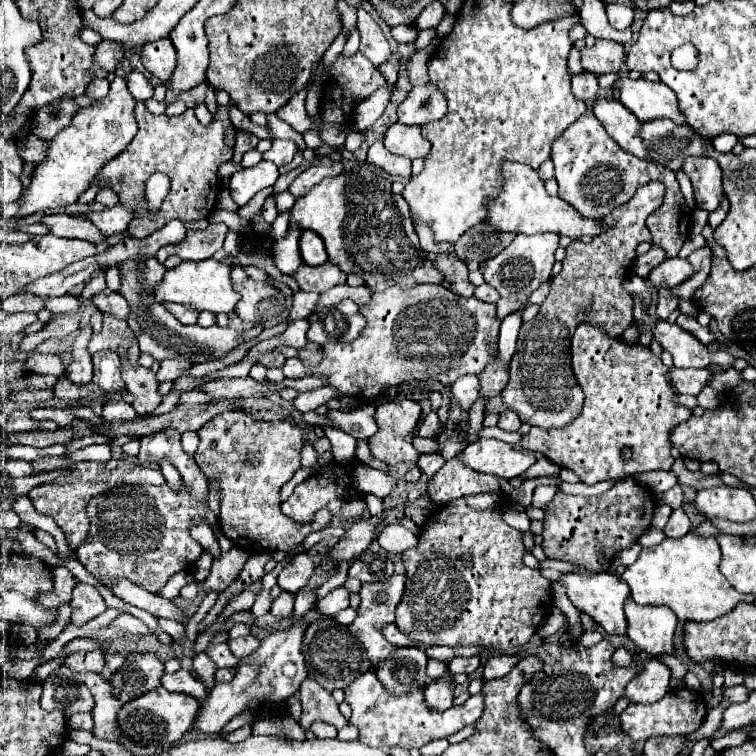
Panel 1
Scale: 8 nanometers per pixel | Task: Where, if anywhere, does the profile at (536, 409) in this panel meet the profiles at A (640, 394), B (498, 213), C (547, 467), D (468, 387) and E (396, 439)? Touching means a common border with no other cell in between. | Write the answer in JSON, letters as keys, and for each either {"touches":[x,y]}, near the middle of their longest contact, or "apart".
{"A":{"touches":[576,381]},"B":{"touches":[603,231]},"C":"apart","D":"apart","E":"apart"}

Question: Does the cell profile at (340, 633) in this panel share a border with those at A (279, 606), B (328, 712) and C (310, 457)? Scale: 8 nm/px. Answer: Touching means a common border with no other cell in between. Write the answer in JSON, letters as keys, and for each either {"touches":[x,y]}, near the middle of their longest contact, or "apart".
{"A":"apart","B":{"touches":[319,684]},"C":"apart"}

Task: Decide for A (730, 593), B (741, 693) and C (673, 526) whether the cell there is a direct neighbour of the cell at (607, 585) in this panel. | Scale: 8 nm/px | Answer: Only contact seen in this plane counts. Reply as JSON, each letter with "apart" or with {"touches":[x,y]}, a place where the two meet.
{"A":{"touches":[627,585]},"B":"apart","C":"apart"}

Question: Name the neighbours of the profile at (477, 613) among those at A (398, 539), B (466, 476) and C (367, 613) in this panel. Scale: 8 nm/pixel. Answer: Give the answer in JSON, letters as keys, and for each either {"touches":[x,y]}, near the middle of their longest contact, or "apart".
{"A":{"touches":[412,547]},"B":{"touches":[451,501]},"C":{"touches":[400,598]}}

